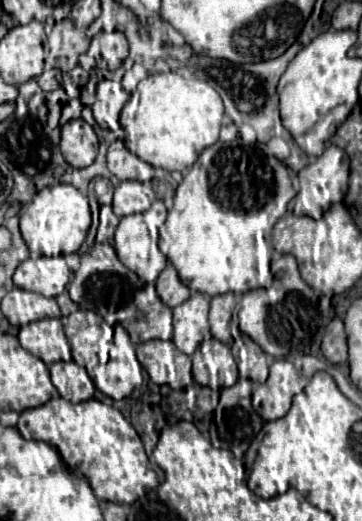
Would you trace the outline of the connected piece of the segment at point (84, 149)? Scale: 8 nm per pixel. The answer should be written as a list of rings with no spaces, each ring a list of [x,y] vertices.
[[[70,120],[62,126],[60,150],[70,166],[86,168],[98,156],[96,132],[84,120]]]

